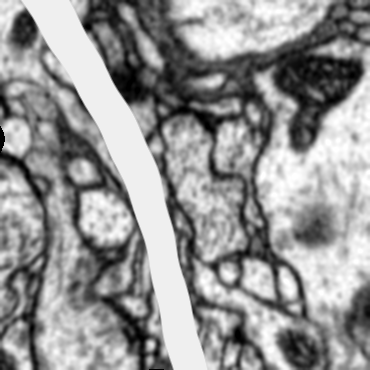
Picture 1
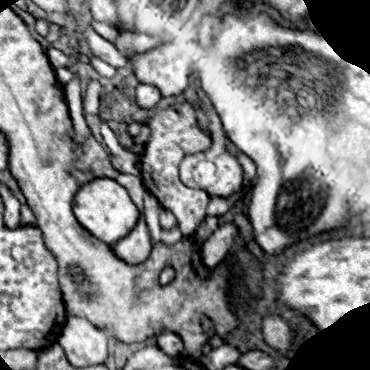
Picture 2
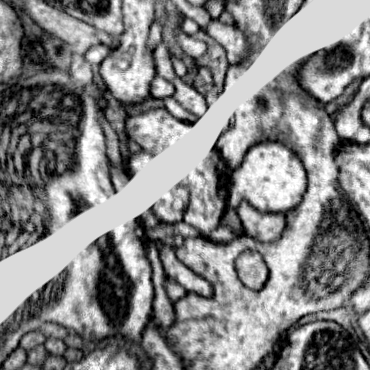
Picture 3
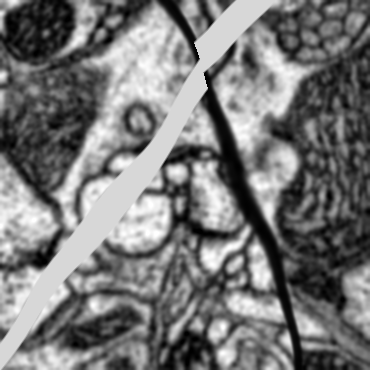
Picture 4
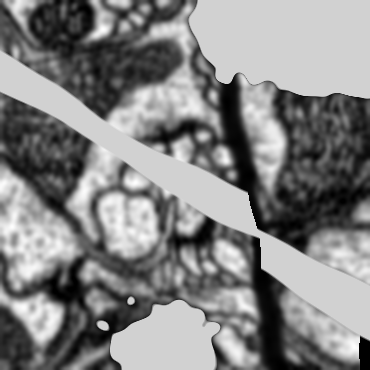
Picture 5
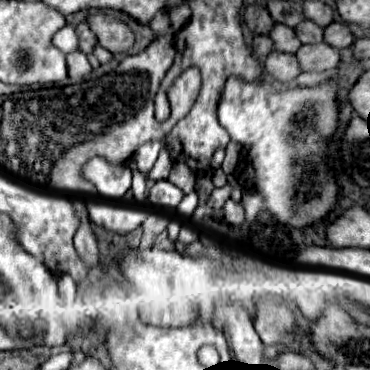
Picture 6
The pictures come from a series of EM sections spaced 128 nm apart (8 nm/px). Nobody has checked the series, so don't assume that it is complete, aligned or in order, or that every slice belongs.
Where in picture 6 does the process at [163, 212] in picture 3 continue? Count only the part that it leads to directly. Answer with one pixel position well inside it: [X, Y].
[162, 193]

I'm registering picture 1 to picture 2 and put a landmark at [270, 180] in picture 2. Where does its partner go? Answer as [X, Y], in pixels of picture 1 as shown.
[270, 113]

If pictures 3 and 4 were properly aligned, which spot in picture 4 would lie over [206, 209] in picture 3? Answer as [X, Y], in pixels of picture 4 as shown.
[201, 174]

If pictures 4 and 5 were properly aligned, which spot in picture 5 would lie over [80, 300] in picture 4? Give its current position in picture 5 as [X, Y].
[72, 311]

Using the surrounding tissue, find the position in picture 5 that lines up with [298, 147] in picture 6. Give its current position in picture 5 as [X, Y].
[313, 119]

